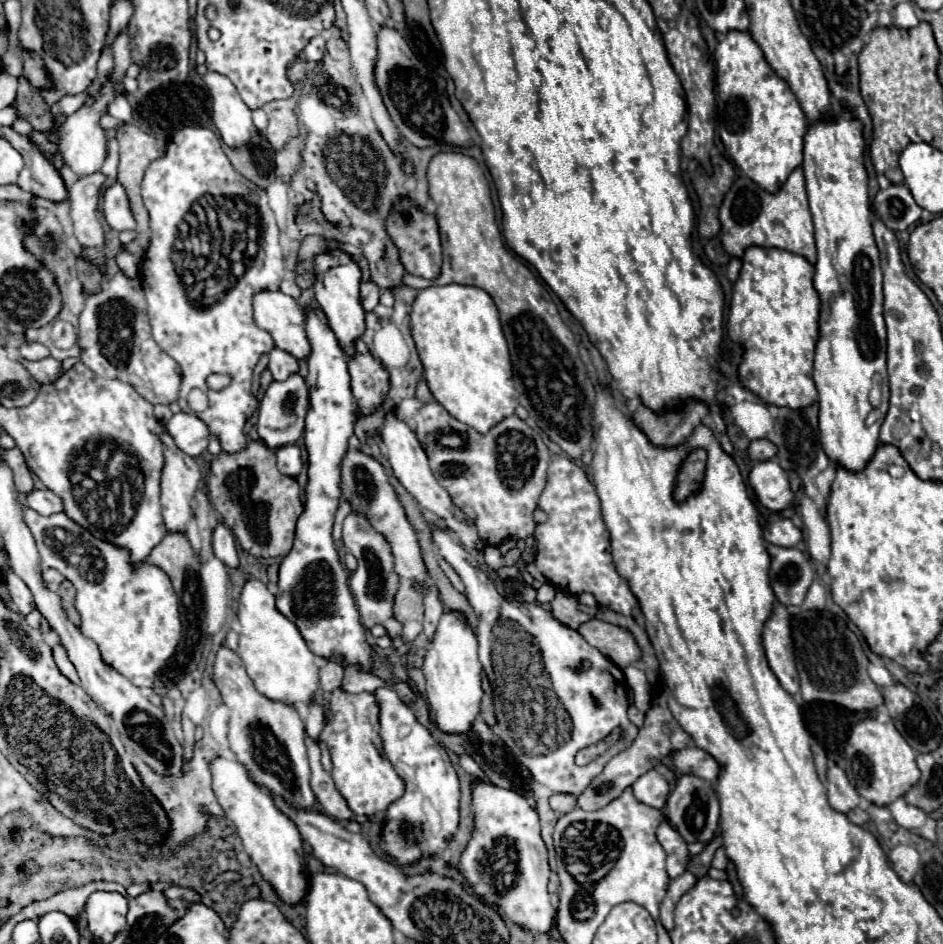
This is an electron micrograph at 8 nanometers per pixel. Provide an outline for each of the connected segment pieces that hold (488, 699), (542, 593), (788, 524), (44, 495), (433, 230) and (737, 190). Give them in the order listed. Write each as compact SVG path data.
M484 685L484 687L486 687L486 693L484 693L484 699L482 699L482 713L480 713L480 717L482 717L490 727L494 727L494 725L496 725L496 715L494 715L492 691L490 691L488 685Z
M544 583L544 585L538 589L536 601L542 603L542 605L548 605L548 603L554 599L554 595L556 595L556 587L550 585L550 583Z
M774 517L764 529L764 539L780 547L796 547L802 541L802 531L788 517Z
M34 489L32 493L28 493L28 507L38 511L40 515L52 515L52 513L64 511L62 499L48 489Z
M402 199L394 205L392 215L386 221L388 235L400 249L400 259L406 265L406 271L424 279L436 279L440 275L442 267L442 247L440 247L440 235L438 235L438 223L432 215L420 211L416 205L412 205L408 199Z
M796 167L776 193L768 193L746 175L738 175L720 205L720 223L722 223L720 241L730 257L742 257L746 247L760 245L786 249L806 257L810 263L816 263L814 227L810 219L802 167Z

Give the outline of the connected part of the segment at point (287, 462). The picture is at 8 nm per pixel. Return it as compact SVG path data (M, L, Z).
M286 445L276 449L276 459L278 459L278 469L290 477L296 477L304 467L300 449L296 445Z

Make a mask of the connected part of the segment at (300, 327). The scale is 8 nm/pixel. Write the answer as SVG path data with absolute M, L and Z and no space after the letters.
M262 291L254 297L256 323L272 335L278 349L294 355L298 361L310 355L304 317L298 301L282 291Z

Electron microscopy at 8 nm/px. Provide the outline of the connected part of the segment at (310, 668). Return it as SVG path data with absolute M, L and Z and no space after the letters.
M248 581L242 589L238 601L238 621L240 621L240 647L238 655L254 681L256 689L272 701L282 701L286 705L314 703L320 693L319 671L326 660L314 655L300 631L288 621L276 607L274 595L260 581Z

